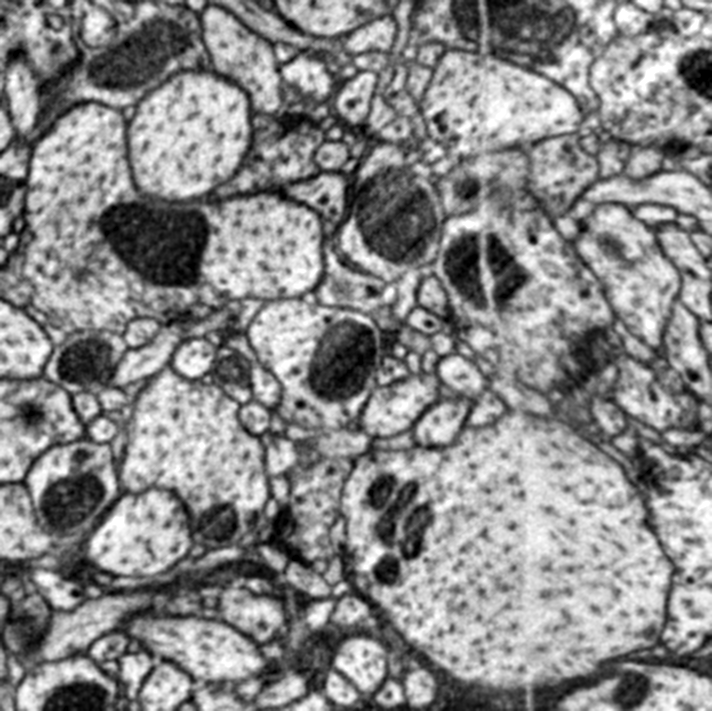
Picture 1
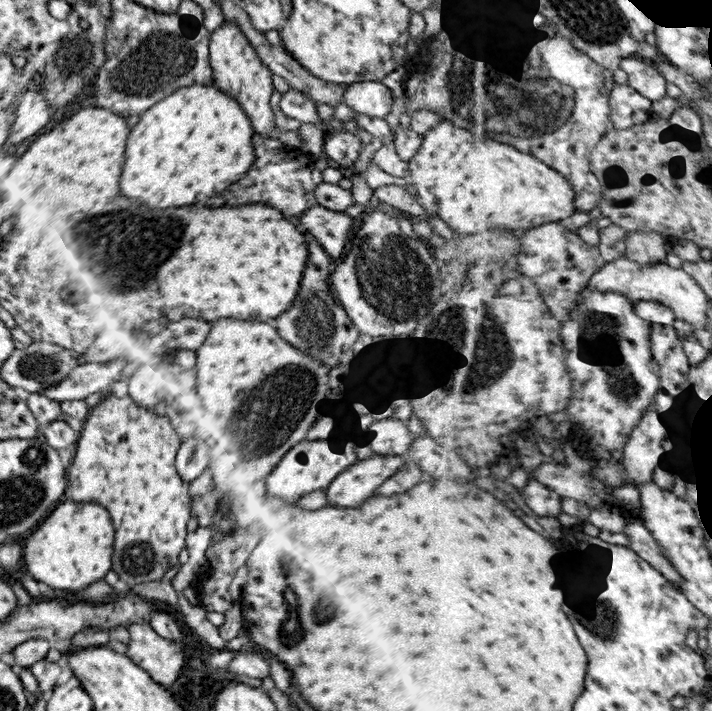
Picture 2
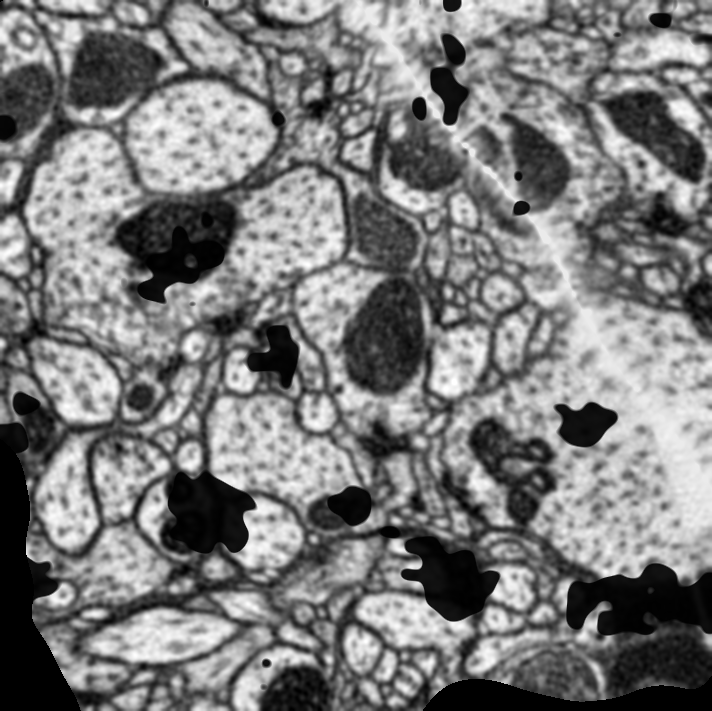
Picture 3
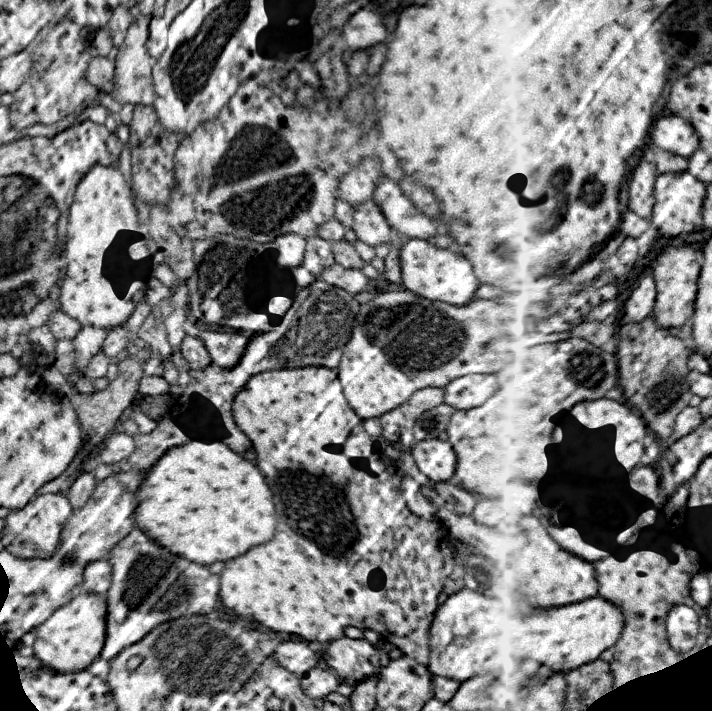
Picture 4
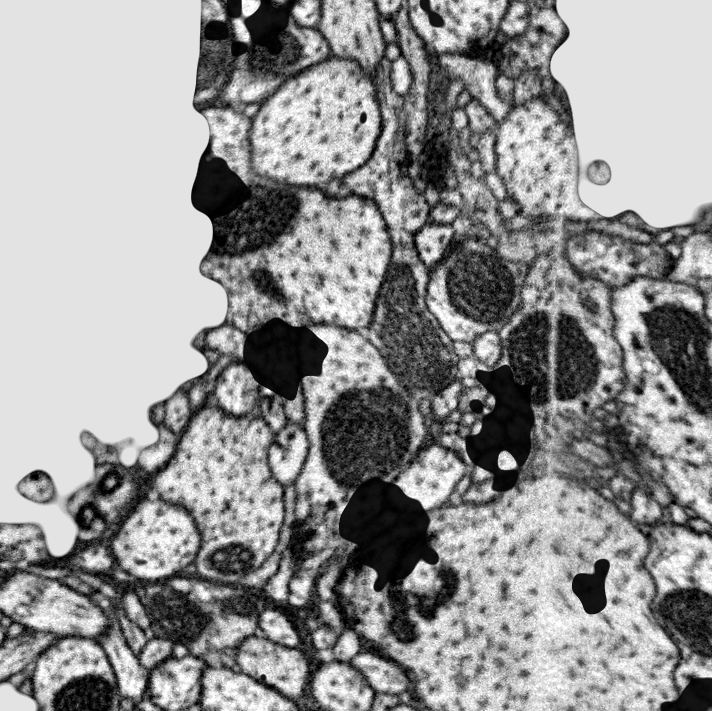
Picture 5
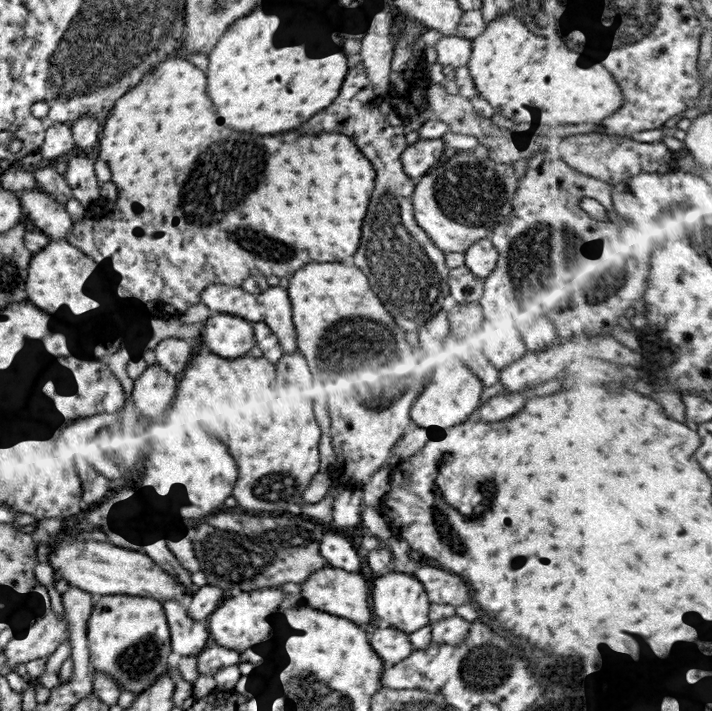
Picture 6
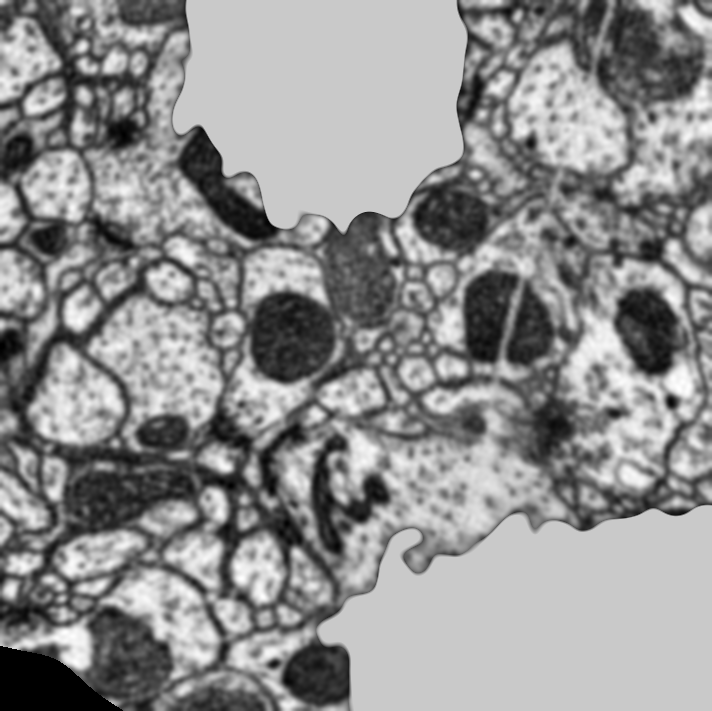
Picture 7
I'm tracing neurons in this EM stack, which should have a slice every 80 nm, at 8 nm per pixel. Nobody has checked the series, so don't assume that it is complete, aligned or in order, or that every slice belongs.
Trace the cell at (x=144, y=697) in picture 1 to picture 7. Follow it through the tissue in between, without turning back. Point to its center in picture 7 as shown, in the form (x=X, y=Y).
(x=91, y=554)

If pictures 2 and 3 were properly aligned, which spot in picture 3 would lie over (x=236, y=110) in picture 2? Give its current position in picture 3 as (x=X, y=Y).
(x=238, y=98)

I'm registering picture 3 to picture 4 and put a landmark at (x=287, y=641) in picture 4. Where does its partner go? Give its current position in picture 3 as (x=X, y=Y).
(x=24, y=185)

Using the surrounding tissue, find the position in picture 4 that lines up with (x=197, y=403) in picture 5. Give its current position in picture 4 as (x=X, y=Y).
(x=467, y=496)

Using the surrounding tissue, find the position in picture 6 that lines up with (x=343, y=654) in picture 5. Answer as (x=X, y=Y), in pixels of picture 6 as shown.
(x=399, y=570)

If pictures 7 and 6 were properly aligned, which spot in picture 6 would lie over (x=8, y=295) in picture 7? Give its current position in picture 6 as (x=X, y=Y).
(x=82, y=400)

